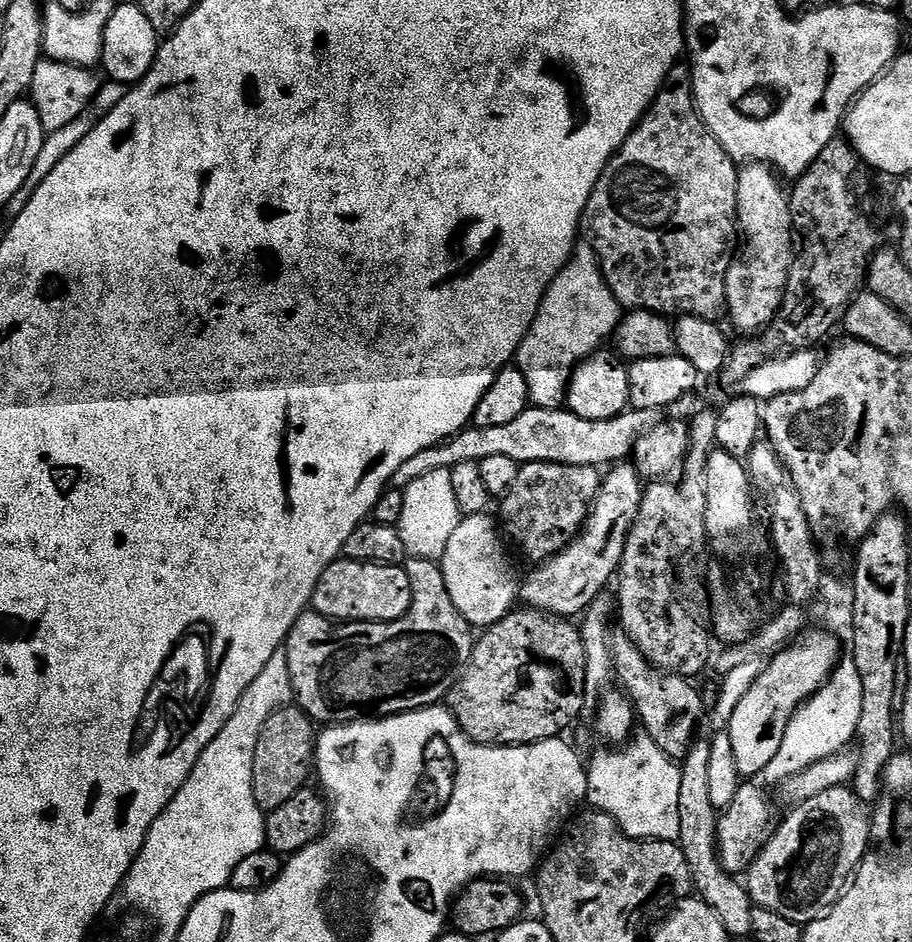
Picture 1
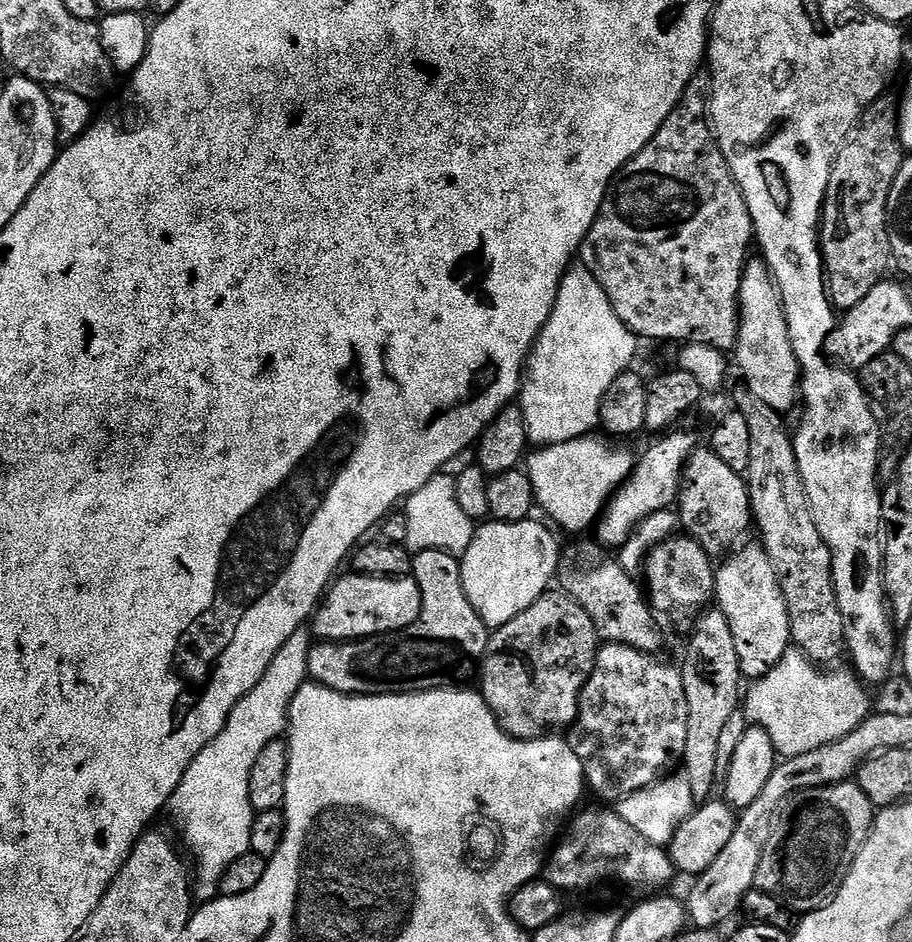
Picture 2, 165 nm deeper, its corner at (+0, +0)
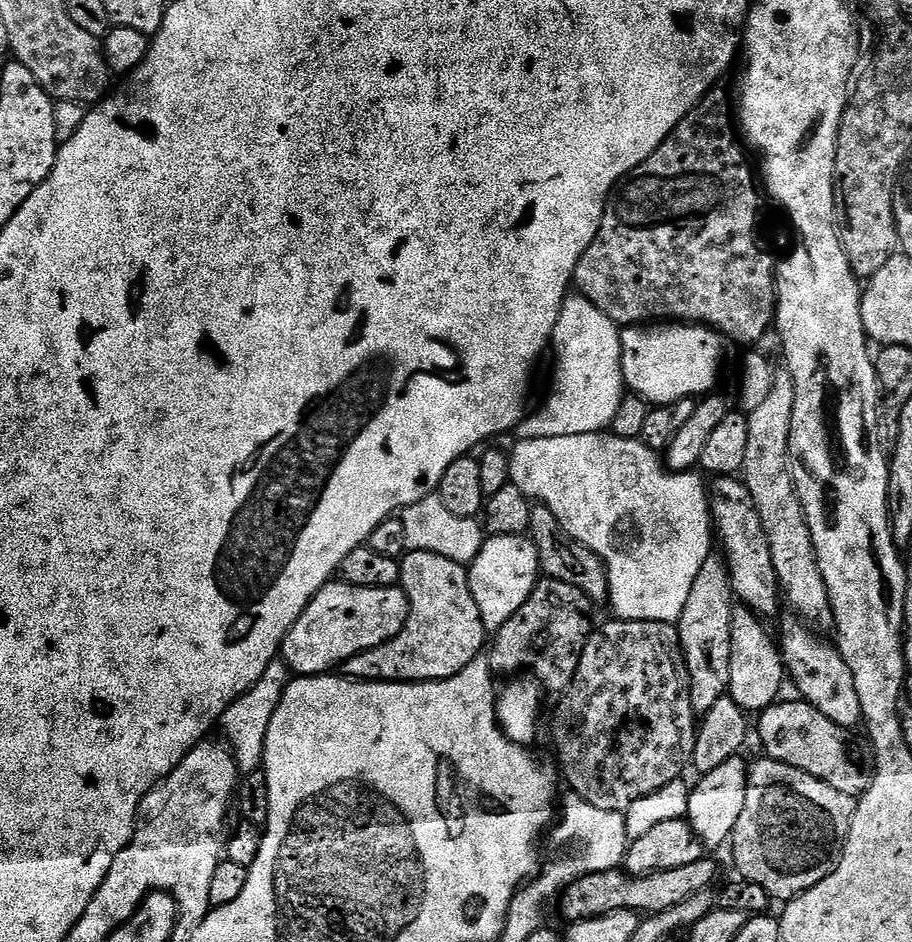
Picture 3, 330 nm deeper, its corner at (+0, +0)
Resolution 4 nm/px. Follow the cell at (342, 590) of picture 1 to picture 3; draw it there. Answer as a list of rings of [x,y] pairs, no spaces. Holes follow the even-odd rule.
[[[329,582],[302,610],[286,634],[282,659],[297,677],[323,676],[339,669],[350,658],[382,646],[399,634],[408,621],[408,595],[403,588],[363,588]]]

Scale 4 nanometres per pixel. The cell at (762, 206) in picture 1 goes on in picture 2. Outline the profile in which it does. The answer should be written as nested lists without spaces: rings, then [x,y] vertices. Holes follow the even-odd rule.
[[[752,258],[744,265],[744,277],[740,282],[738,299],[740,320],[734,349],[734,364],[744,375],[743,387],[750,390],[759,404],[776,414],[798,404],[798,389],[802,369],[790,342],[790,330],[782,306],[780,291],[772,279],[772,272],[763,259]]]

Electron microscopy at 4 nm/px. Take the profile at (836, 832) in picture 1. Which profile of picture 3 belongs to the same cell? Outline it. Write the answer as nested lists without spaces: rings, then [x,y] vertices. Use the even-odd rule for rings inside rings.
[[[759,759],[751,761],[748,770],[746,806],[742,806],[742,814],[730,841],[732,860],[743,879],[754,886],[762,886],[773,901],[787,902],[818,886],[818,882],[825,880],[836,869],[854,822],[857,797],[842,794],[842,790],[834,790],[834,786],[826,786],[826,782],[794,766],[786,766],[777,760]]]

